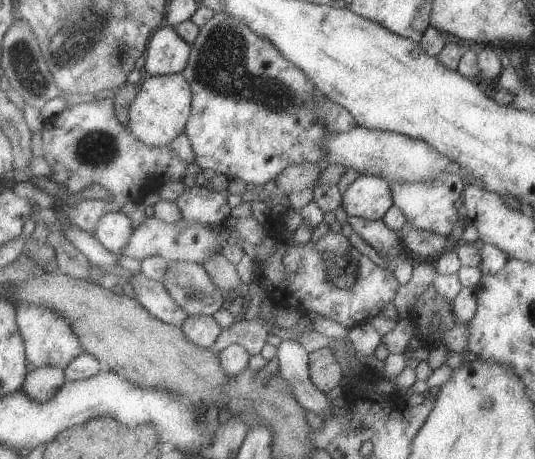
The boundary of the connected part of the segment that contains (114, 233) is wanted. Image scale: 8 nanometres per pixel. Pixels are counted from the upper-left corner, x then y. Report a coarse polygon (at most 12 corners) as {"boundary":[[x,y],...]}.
{"boundary":[[111,212],[97,224],[95,236],[121,257],[133,236],[133,220]]}

